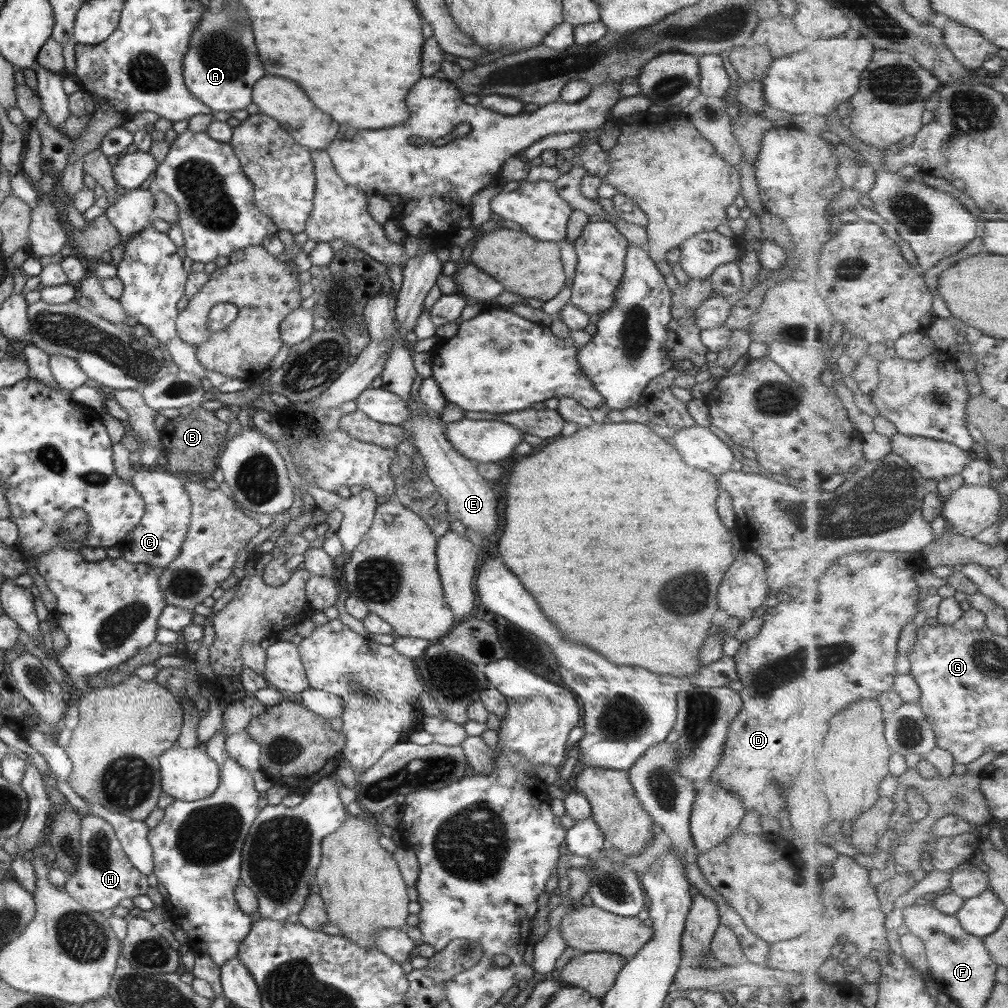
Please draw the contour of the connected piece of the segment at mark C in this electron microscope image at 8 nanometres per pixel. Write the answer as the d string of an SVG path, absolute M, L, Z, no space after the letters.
M163 468L133 471L129 483L143 499L144 511L140 521L121 542L115 544L121 558L125 558L127 562L147 563L163 568L177 556L190 517L190 502L184 489L184 481Z

